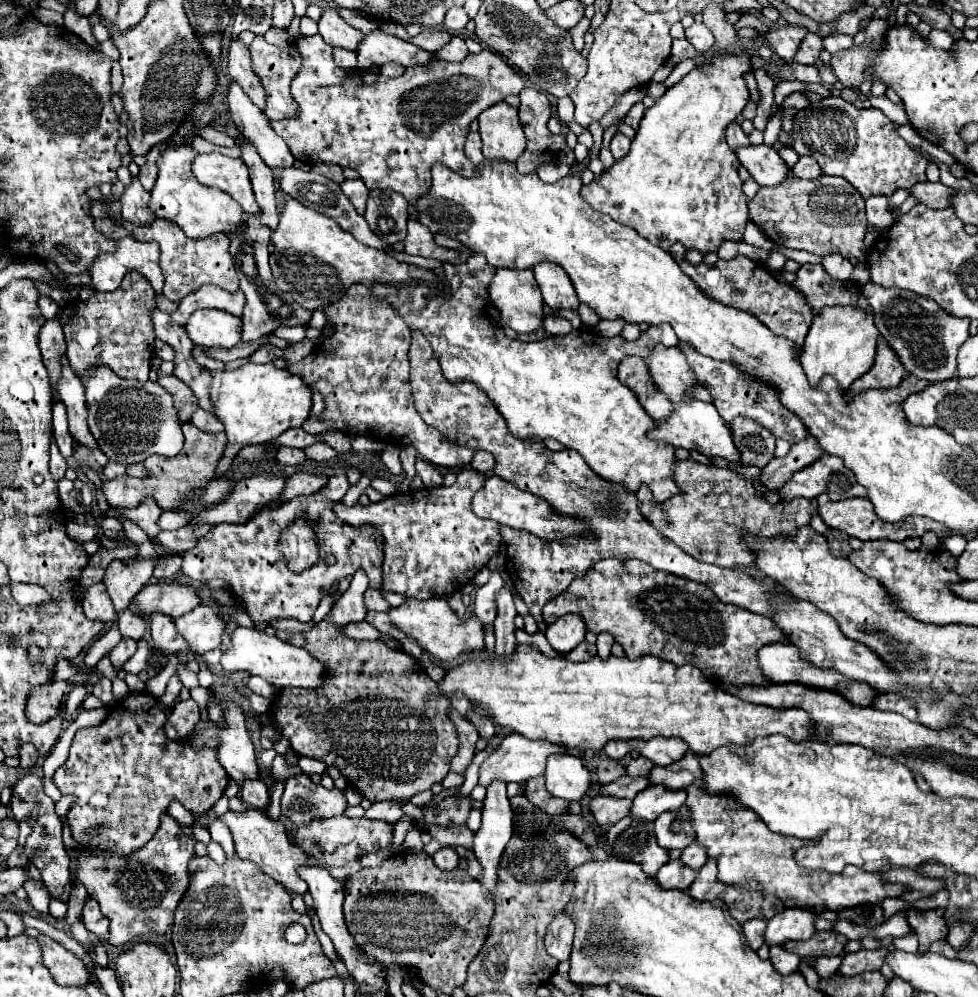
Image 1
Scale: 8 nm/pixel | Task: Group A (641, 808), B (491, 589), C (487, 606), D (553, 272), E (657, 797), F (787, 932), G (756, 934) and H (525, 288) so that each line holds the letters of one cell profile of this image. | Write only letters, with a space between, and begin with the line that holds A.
A E
B C
D
F
G
H

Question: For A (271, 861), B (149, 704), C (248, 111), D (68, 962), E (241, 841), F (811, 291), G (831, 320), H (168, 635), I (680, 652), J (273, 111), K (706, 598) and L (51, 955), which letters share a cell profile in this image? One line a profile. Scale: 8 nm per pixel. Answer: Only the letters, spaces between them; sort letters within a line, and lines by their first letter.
A E
B
C
D L
F
G
H
I K
J

